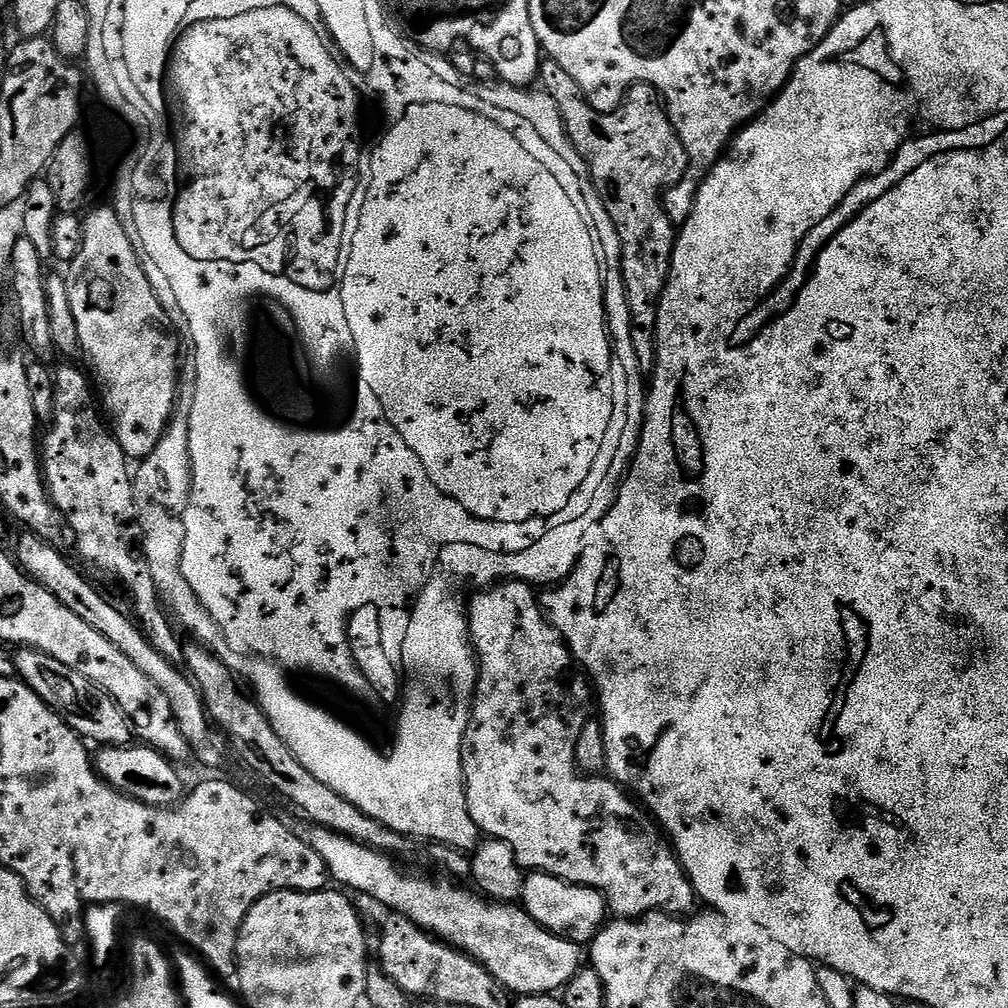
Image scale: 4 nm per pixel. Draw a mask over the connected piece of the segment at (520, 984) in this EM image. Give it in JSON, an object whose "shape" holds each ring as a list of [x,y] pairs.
{"shape":[[[291,815],[283,817],[284,825],[288,827],[290,834],[297,836],[310,850],[314,850],[314,854],[318,854],[318,858],[322,858],[322,862],[328,868],[329,877],[333,881],[337,880],[338,883],[345,884],[345,886],[340,885],[345,889],[353,888],[354,891],[361,892],[362,895],[369,896],[370,899],[377,900],[380,904],[385,904],[386,907],[392,908],[388,910],[395,915],[412,920],[425,932],[443,940],[453,948],[460,949],[471,960],[477,960],[496,980],[501,989],[509,988],[510,991],[516,992],[517,997],[551,996],[567,988],[570,981],[575,976],[579,976],[585,967],[586,952],[581,945],[547,932],[542,925],[534,922],[534,918],[528,916],[523,907],[515,903],[497,904],[475,891],[467,892],[466,889],[459,888],[456,884],[447,884],[444,880],[431,880],[428,876],[407,872],[406,869],[399,868],[396,865],[399,863],[385,853],[375,852],[373,848],[367,848],[365,844],[360,844],[357,840],[334,834],[332,830],[326,830],[299,815]]]}

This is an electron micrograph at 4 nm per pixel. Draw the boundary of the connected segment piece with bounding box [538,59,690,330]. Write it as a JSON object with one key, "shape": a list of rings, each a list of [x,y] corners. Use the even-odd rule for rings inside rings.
{"shape":[[[545,59],[540,65],[538,80],[541,85],[544,83],[553,106],[560,111],[559,123],[576,147],[576,153],[584,159],[587,175],[620,239],[620,270],[628,307],[632,309],[633,329],[651,329],[654,310],[660,306],[668,281],[672,250],[676,247],[678,235],[664,213],[662,197],[668,189],[685,179],[690,167],[688,152],[670,122],[660,93],[649,84],[636,84],[628,89],[628,95],[616,111],[595,112],[580,95],[574,78],[570,78],[558,62]]]}

